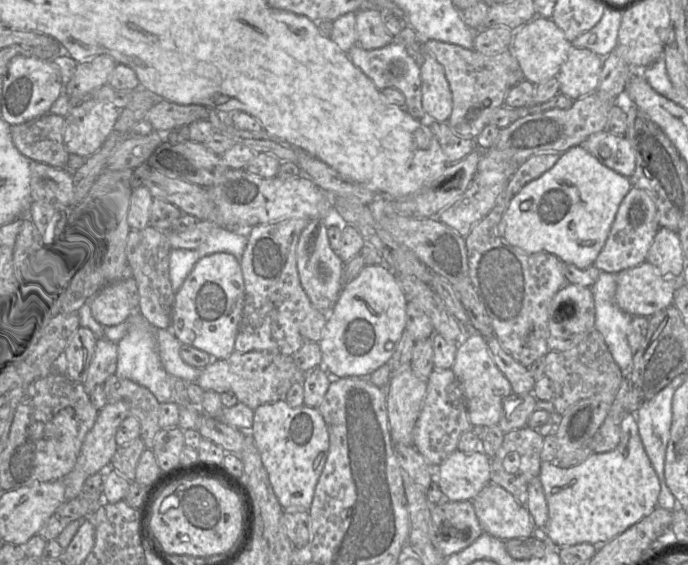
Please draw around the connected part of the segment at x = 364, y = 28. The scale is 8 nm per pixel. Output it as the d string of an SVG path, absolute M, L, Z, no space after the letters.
M364 10L356 13L357 43L366 50L386 47L394 37L384 26L380 10Z

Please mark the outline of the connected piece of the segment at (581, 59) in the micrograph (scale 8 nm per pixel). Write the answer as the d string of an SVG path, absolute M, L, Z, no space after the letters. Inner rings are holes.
M572 47L557 79L560 93L573 100L597 90L603 58L583 48Z

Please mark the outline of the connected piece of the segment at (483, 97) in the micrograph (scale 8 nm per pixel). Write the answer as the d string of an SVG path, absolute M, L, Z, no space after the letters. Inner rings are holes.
M427 40L425 50L430 52L445 70L453 101L452 113L447 123L451 130L462 138L475 139L484 127L490 123L490 118L496 109L504 105L509 89L524 79L520 65L510 49L496 55L485 55L459 45Z

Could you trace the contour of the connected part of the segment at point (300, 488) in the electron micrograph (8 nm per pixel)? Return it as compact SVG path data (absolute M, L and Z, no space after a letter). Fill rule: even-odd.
M285 400L266 403L254 410L249 434L284 511L309 511L329 451L329 434L319 410L305 405L293 408Z

